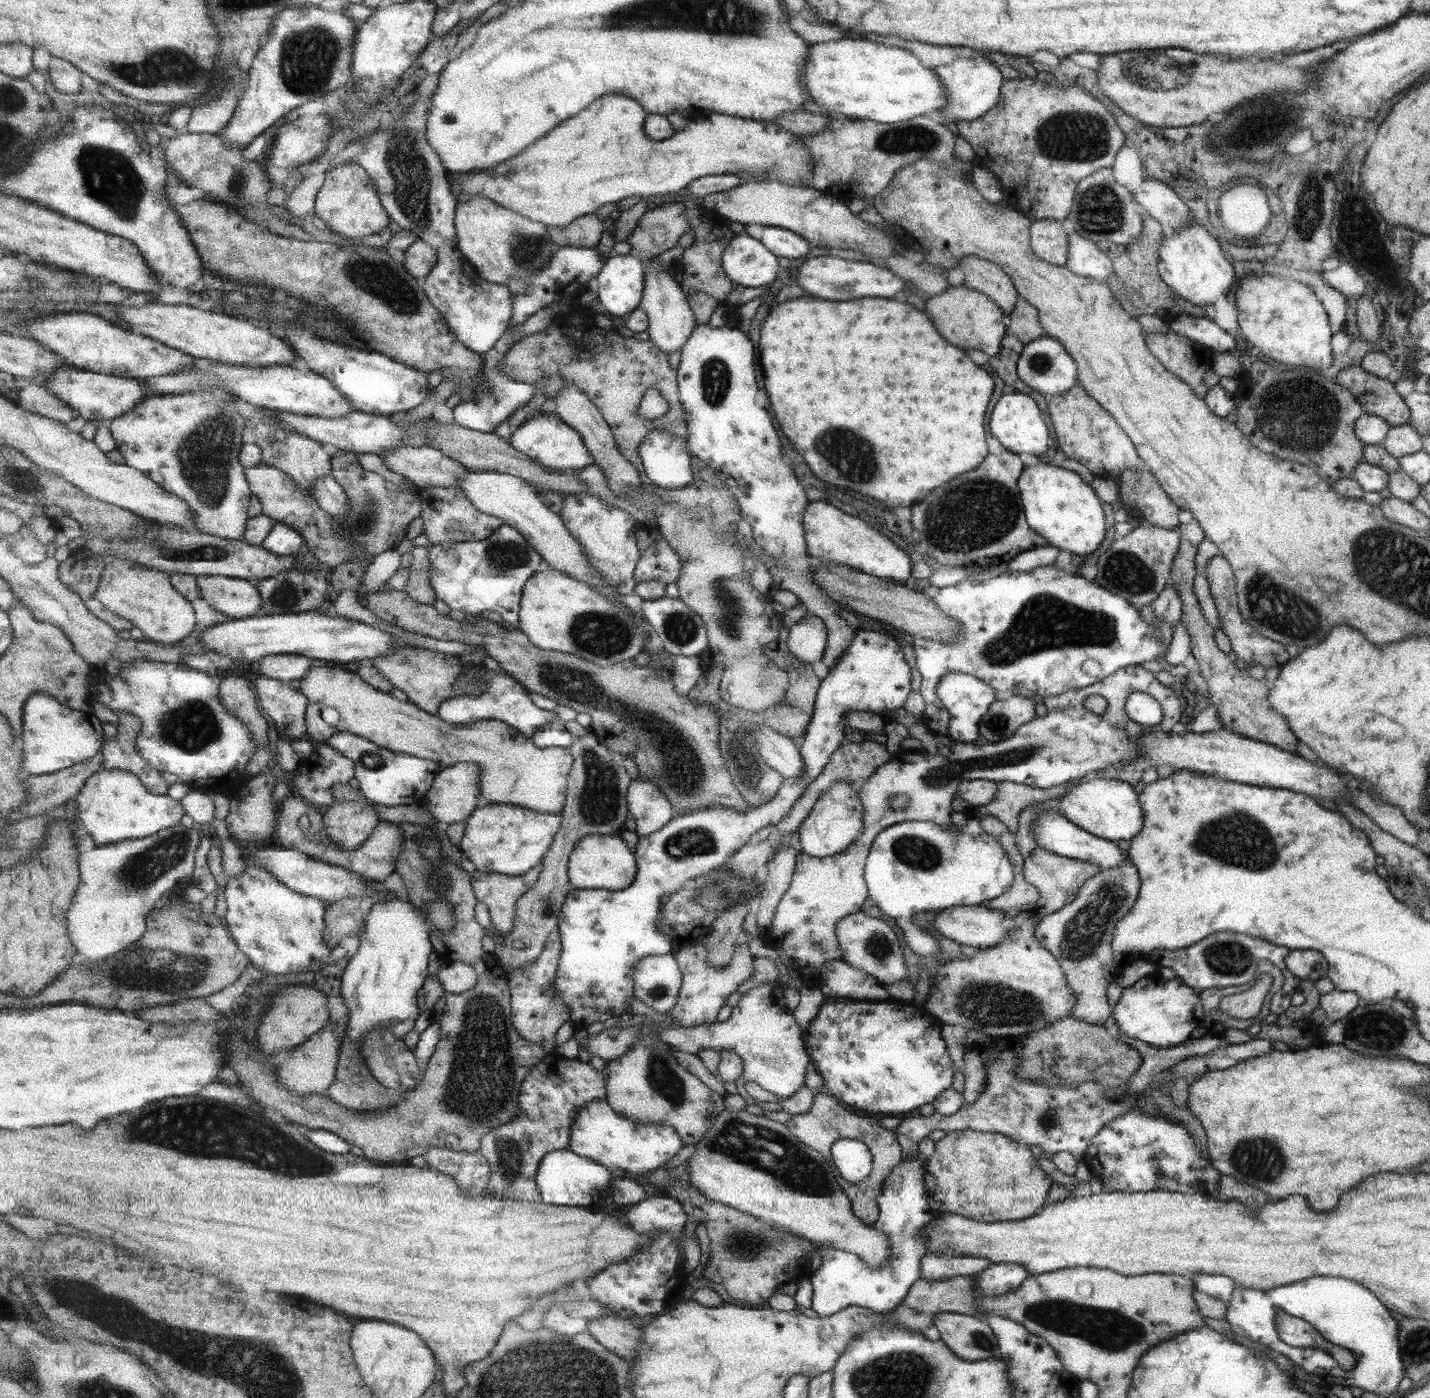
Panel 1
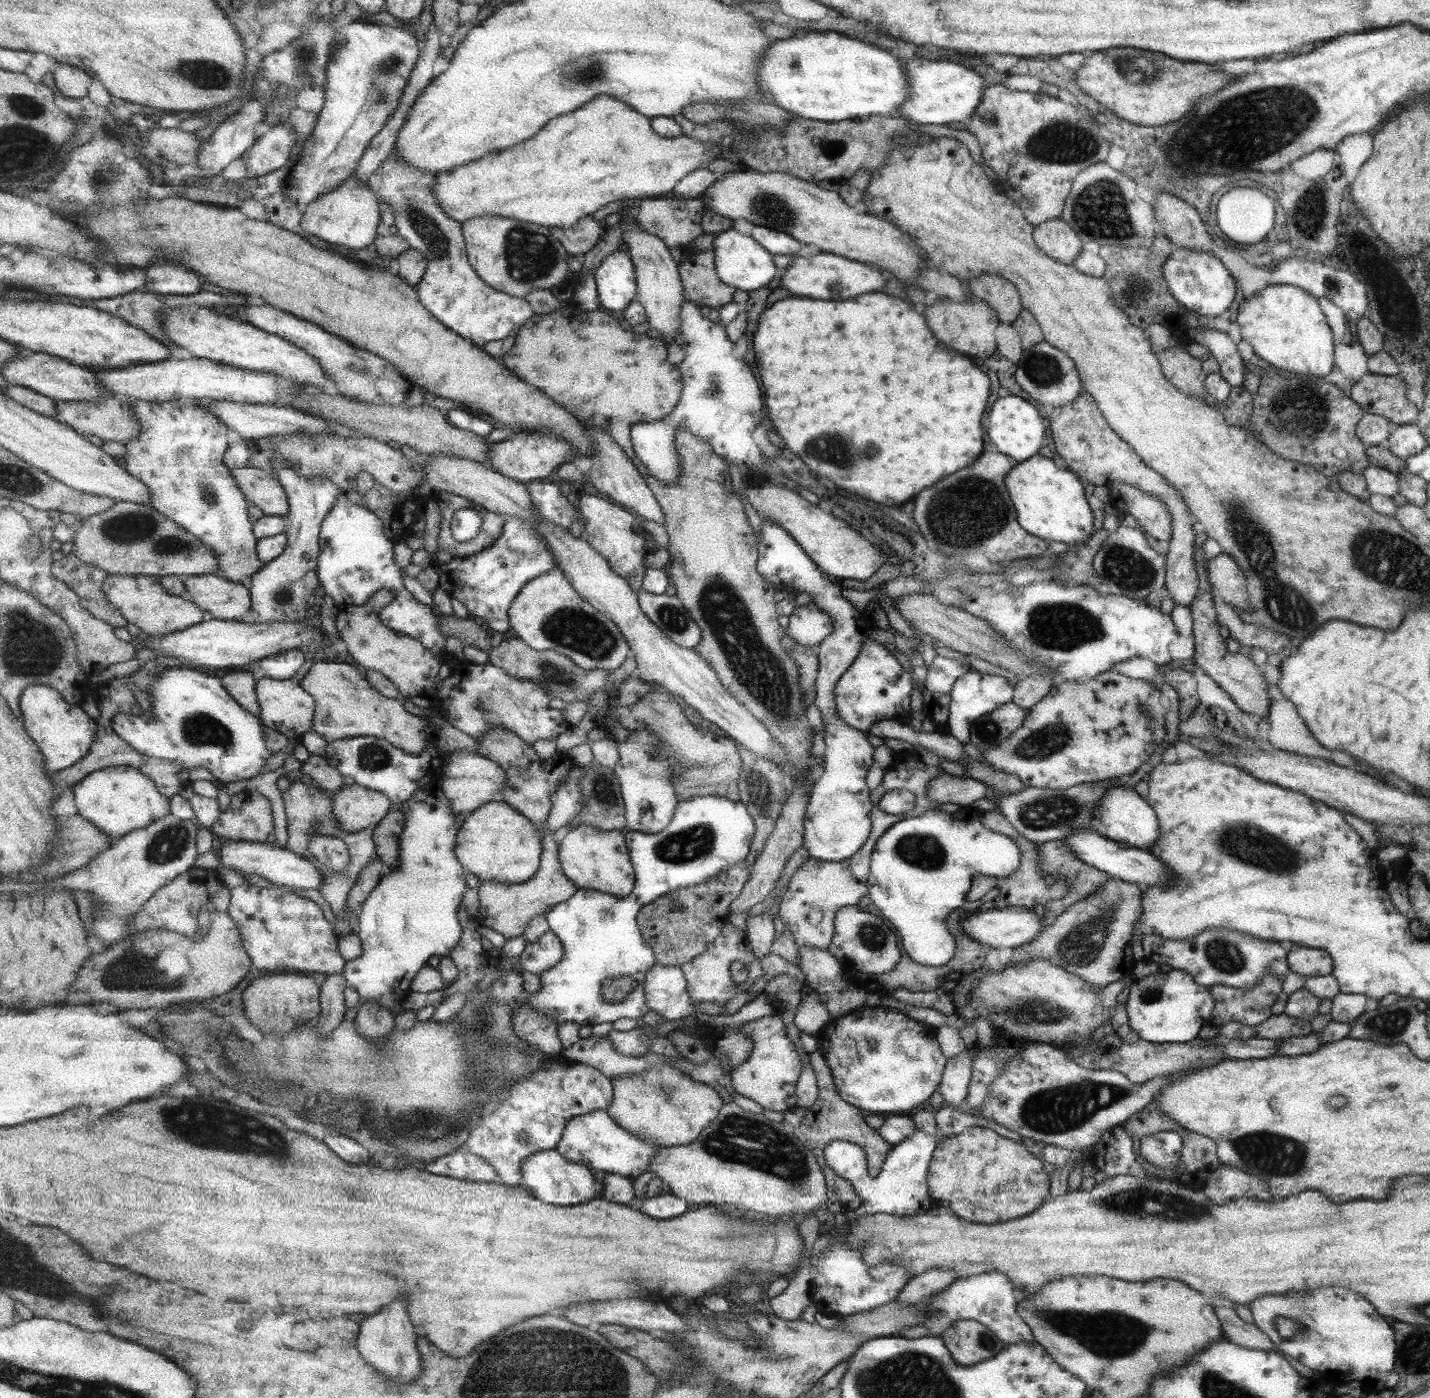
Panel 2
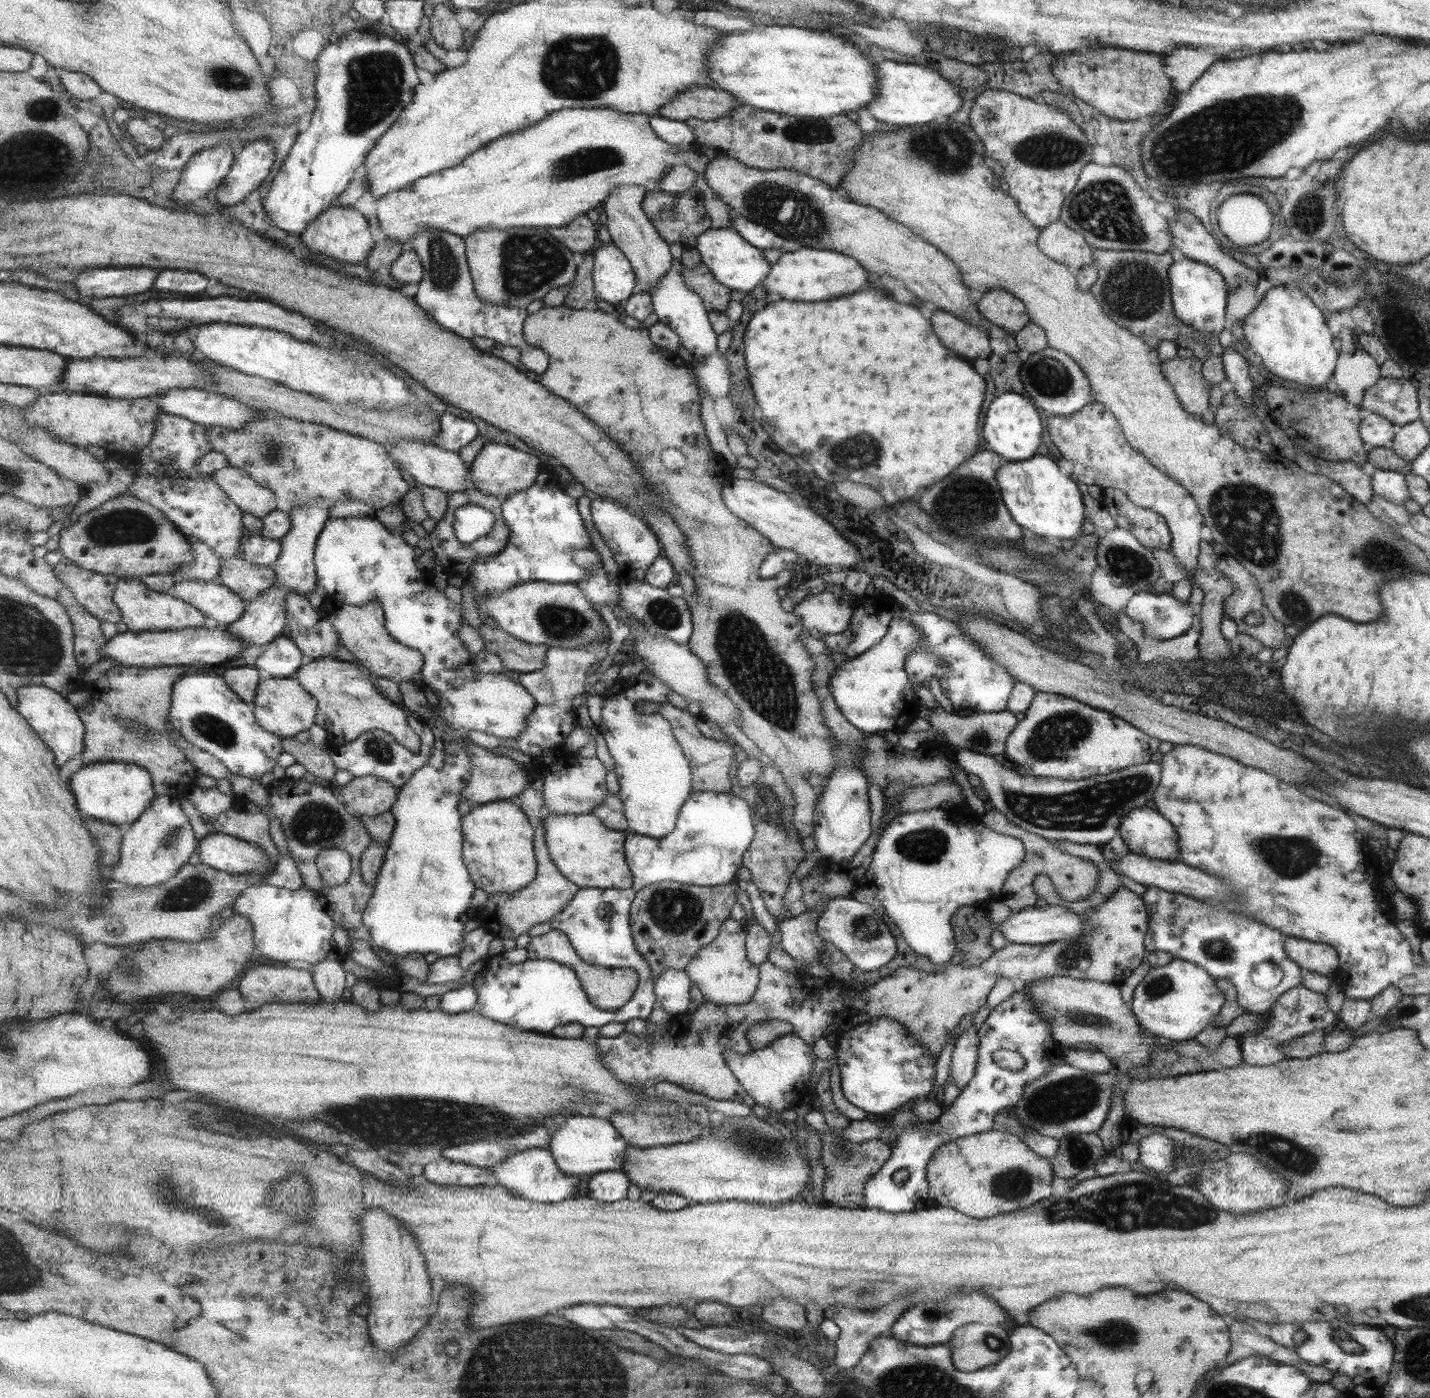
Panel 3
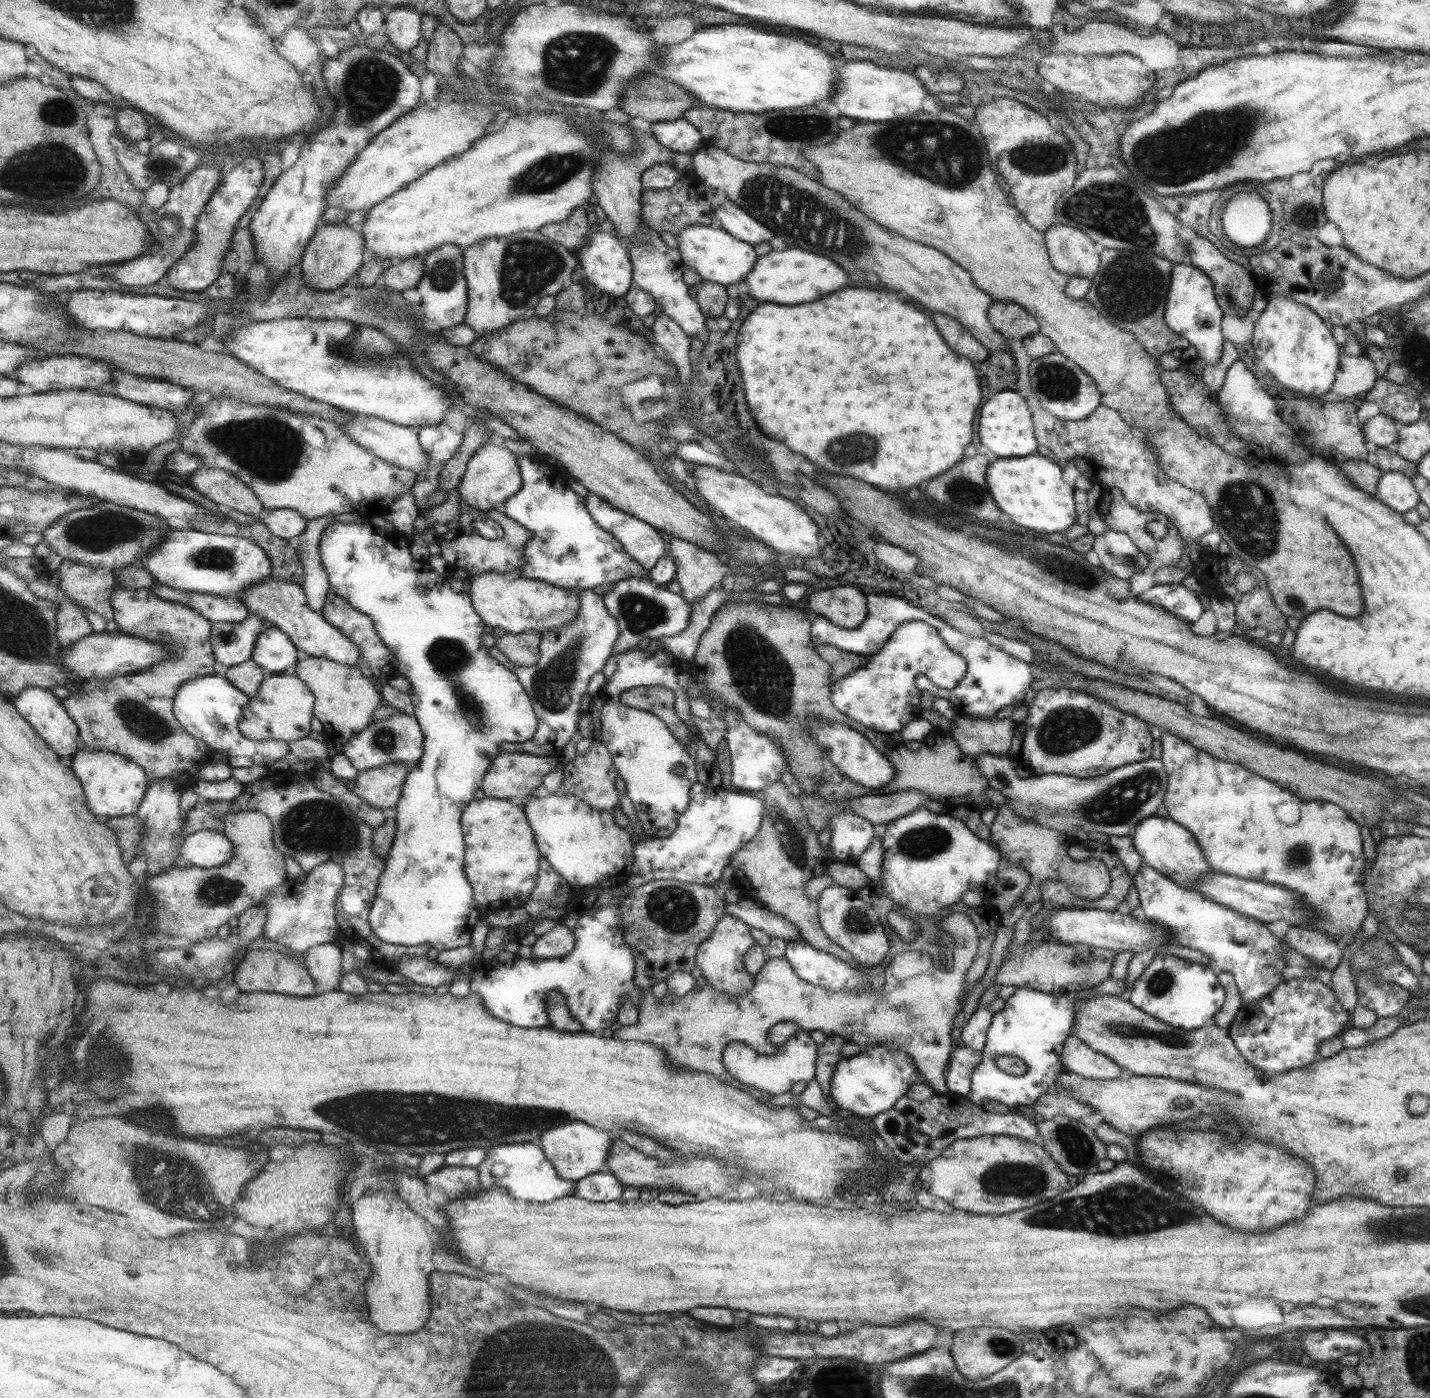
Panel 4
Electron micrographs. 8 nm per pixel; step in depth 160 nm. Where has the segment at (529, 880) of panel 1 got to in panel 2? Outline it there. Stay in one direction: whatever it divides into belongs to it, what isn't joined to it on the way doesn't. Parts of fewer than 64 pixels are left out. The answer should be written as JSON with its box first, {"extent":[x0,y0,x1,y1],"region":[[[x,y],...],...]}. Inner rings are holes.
{"extent":[478,832,580,939],"region":[[[545,832],[543,834],[542,864],[538,873],[527,882],[508,884],[496,880],[481,881],[478,888],[480,925],[501,933],[505,939],[524,936],[531,921],[539,915],[547,915],[556,905],[567,902],[580,888],[565,874],[559,860],[559,834]]]}

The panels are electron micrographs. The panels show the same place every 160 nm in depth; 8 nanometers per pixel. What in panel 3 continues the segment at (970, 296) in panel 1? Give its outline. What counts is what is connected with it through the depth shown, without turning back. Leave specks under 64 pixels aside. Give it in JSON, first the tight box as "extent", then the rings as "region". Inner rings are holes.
{"extent":[931,310,991,360],"region":[[[941,310],[931,314],[931,322],[935,322],[935,334],[939,334],[939,338],[943,338],[943,342],[963,358],[975,360],[991,356],[987,332]]]}

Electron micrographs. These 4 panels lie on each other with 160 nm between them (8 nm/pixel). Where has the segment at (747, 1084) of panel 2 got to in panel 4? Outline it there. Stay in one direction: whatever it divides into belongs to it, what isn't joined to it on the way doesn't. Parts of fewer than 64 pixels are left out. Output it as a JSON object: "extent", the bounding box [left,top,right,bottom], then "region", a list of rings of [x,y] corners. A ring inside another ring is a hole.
{"extent":[721,1030,816,1096],"region":[[[797,1030],[789,1040],[777,1045],[776,1053],[771,1056],[759,1055],[743,1042],[731,1040],[723,1049],[721,1063],[725,1071],[739,1082],[773,1096],[789,1092],[795,1082],[809,1082],[814,1073],[816,1058],[816,1044],[806,1032]]]}

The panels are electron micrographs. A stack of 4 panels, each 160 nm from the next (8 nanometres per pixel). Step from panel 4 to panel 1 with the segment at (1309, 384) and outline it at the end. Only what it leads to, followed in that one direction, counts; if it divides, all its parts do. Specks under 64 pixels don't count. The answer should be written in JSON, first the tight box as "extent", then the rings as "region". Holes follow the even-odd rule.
{"extent":[1235,273,1331,368],"region":[[[1263,273],[1257,277],[1241,279],[1235,292],[1237,324],[1245,342],[1257,348],[1261,355],[1293,366],[1325,368],[1331,364],[1330,324],[1327,324],[1322,304],[1311,288],[1284,278]]]}

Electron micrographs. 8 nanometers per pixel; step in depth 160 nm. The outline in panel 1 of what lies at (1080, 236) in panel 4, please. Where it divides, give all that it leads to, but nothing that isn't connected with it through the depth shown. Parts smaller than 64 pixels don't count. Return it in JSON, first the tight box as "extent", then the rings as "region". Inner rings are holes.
{"extent":[1030,219,1068,267],"region":[[[1041,219],[1030,224],[1030,246],[1036,257],[1063,267],[1068,260],[1068,235],[1061,221]]]}

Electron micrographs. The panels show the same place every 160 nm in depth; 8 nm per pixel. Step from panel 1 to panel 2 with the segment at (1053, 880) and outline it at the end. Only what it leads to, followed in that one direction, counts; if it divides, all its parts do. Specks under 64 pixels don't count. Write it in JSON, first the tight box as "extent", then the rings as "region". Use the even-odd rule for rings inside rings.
{"extent":[1037,841,1108,920],"region":[[[1050,841],[1037,844],[1037,856],[1040,858],[1040,876],[1047,873],[1054,877],[1061,877],[1064,874],[1069,890],[1065,896],[1059,899],[1049,900],[1043,905],[1043,920],[1055,920],[1069,906],[1077,901],[1082,901],[1084,898],[1089,898],[1103,883],[1108,879],[1108,875],[1104,872],[1099,872],[1096,868],[1086,865],[1085,863],[1073,857],[1059,841]]]}

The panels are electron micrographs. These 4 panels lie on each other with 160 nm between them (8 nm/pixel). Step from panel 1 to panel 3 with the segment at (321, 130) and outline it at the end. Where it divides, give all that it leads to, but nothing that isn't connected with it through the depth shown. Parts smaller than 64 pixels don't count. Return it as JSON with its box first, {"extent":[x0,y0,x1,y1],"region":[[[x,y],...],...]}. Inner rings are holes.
{"extent":[214,139,274,206],"region":[[[264,139],[244,146],[223,184],[214,193],[223,206],[236,206],[249,198],[270,175],[274,148]]]}

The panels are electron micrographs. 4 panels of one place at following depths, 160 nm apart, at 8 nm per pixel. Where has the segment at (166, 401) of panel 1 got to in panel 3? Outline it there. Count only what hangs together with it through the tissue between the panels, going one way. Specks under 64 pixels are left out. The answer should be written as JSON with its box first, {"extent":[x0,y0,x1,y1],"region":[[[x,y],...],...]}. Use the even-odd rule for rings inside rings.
{"extent":[127,408,277,604],"region":[[[161,408],[157,431],[153,441],[140,453],[141,467],[136,472],[135,481],[129,484],[127,493],[159,507],[180,531],[212,546],[224,562],[217,581],[235,591],[248,604],[274,588],[277,576],[273,567],[259,566],[242,558],[240,540],[244,537],[246,513],[221,490],[212,474],[201,474],[196,468],[198,460],[213,451],[207,437],[209,429]]]}

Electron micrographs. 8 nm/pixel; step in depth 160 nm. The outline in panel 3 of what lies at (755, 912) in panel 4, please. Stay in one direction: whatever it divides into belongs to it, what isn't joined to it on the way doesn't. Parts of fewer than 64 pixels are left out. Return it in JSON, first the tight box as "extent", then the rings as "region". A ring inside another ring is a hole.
{"extent":[777,912,822,971],"region":[[[801,912],[791,919],[777,922],[780,947],[796,962],[802,971],[810,962],[820,962],[822,939],[816,933],[819,912]]]}

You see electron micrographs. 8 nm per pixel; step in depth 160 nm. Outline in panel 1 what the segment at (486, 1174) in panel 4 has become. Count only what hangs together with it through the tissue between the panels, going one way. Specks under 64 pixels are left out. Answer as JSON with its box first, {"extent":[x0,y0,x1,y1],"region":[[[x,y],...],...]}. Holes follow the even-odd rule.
{"extent":[536,1147,612,1210],"region":[[[569,1147],[549,1151],[540,1160],[536,1181],[542,1201],[553,1206],[601,1210],[605,1202],[612,1201],[611,1172],[593,1159],[575,1154]]]}

